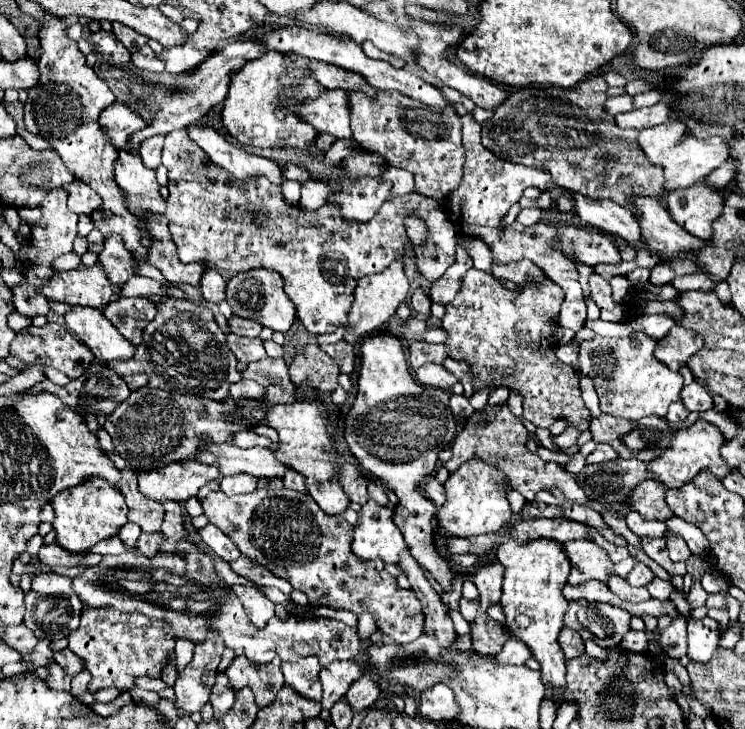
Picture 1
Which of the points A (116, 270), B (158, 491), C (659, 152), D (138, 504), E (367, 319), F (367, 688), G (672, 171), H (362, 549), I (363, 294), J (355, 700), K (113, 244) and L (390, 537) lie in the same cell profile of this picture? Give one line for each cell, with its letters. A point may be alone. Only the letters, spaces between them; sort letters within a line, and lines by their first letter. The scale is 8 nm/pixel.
A K
B
C G
D
E I
F J
H L

